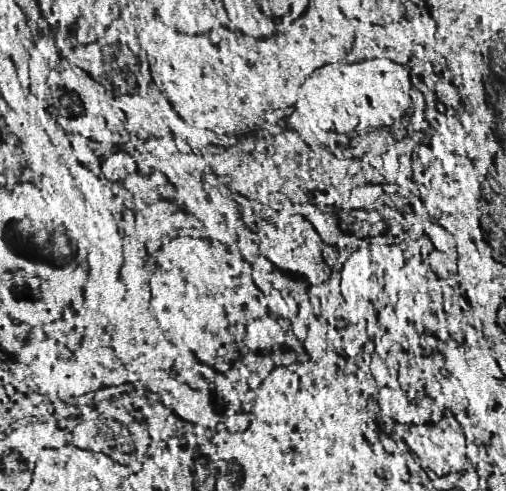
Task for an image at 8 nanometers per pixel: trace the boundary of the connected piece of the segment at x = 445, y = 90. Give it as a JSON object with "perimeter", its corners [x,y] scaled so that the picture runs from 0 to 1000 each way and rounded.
{"perimeter":[[[868,159],[868,163],[860,167],[860,191],[864,191],[864,204],[868,204],[872,212],[879,212],[879,216],[903,220],[903,216],[911,212],[911,196],[907,196],[903,179],[899,179],[891,167],[883,167],[879,159]]]}

